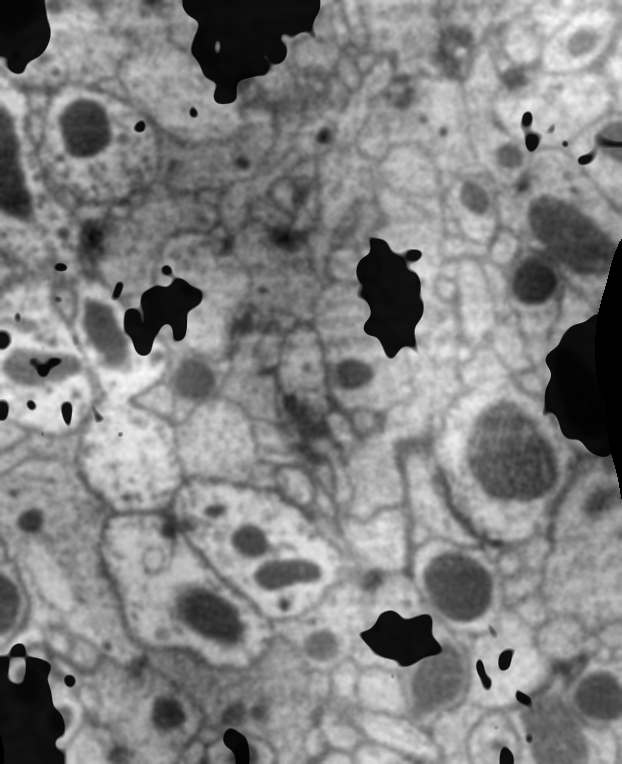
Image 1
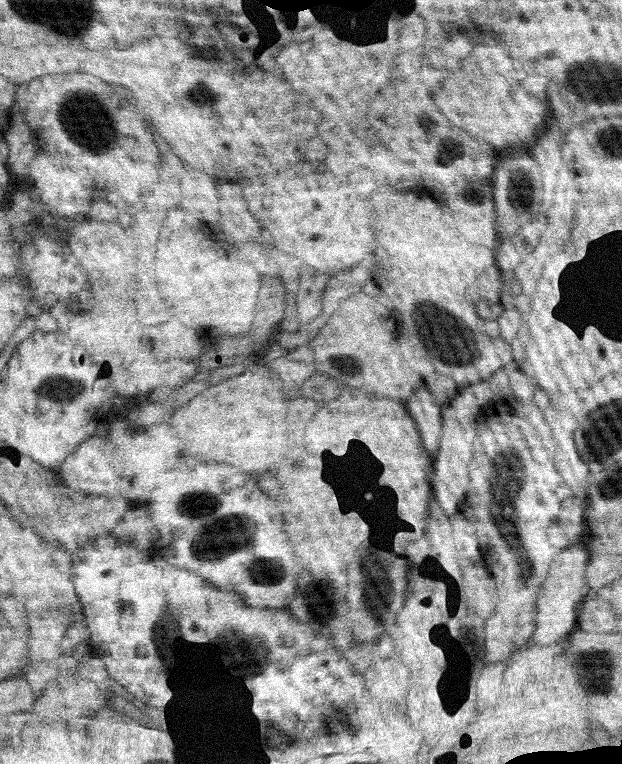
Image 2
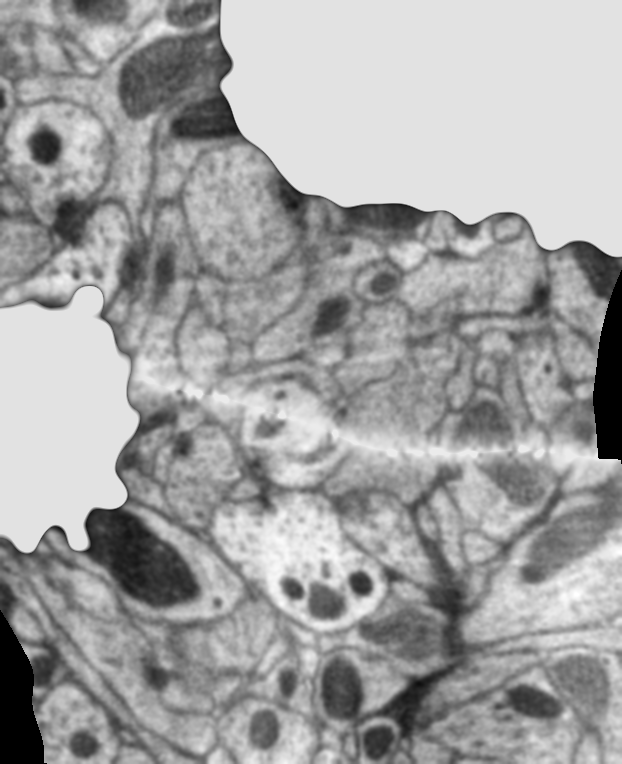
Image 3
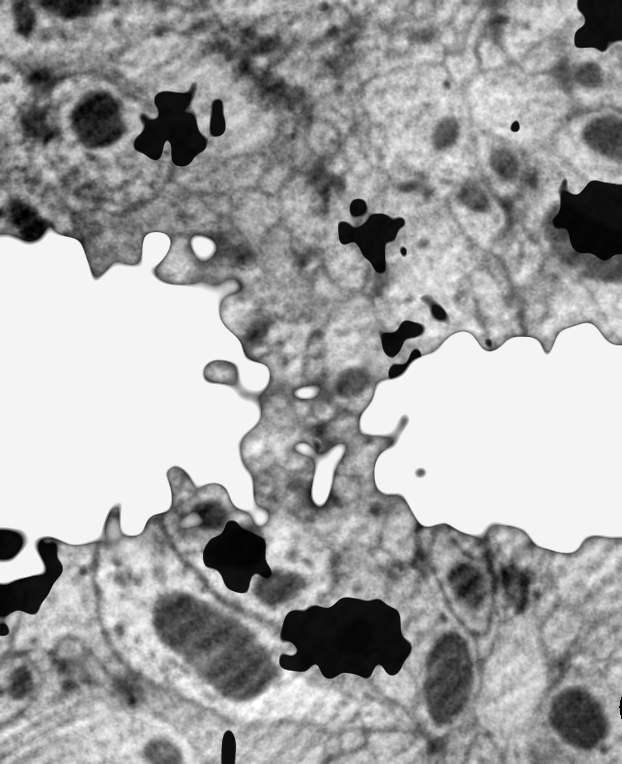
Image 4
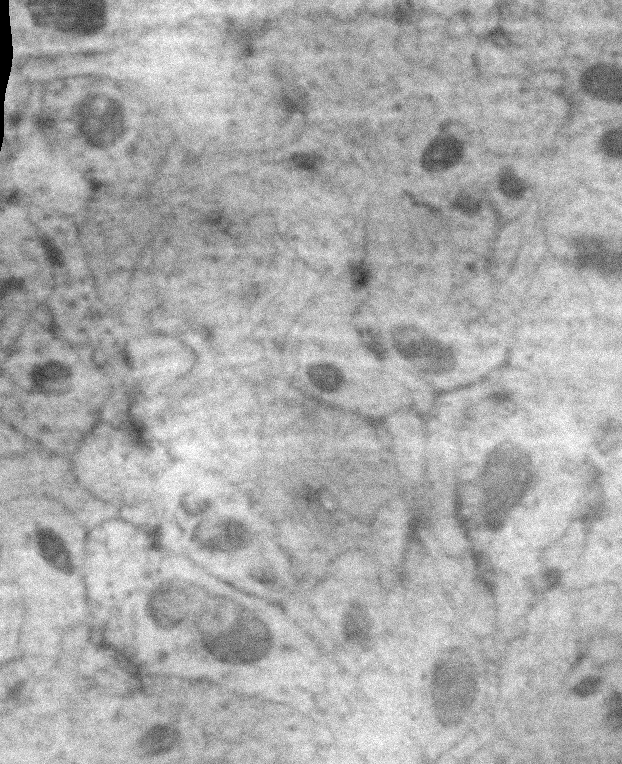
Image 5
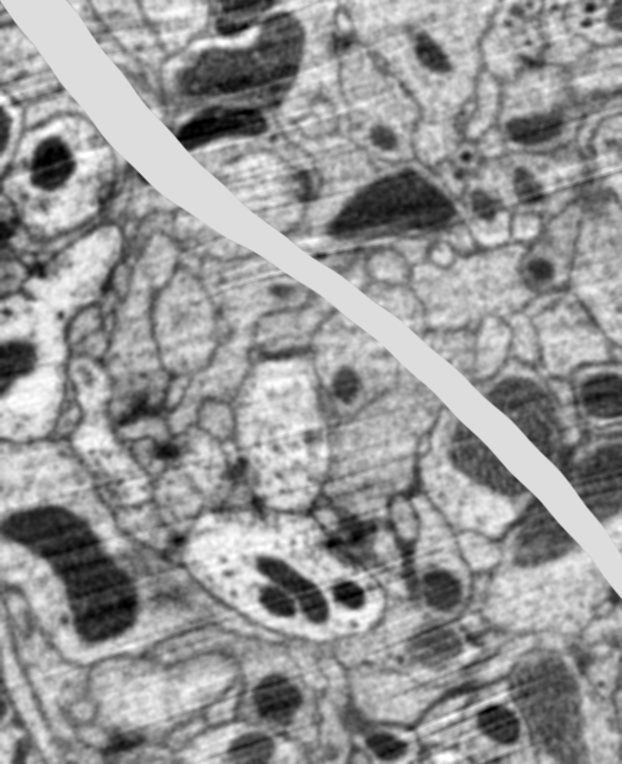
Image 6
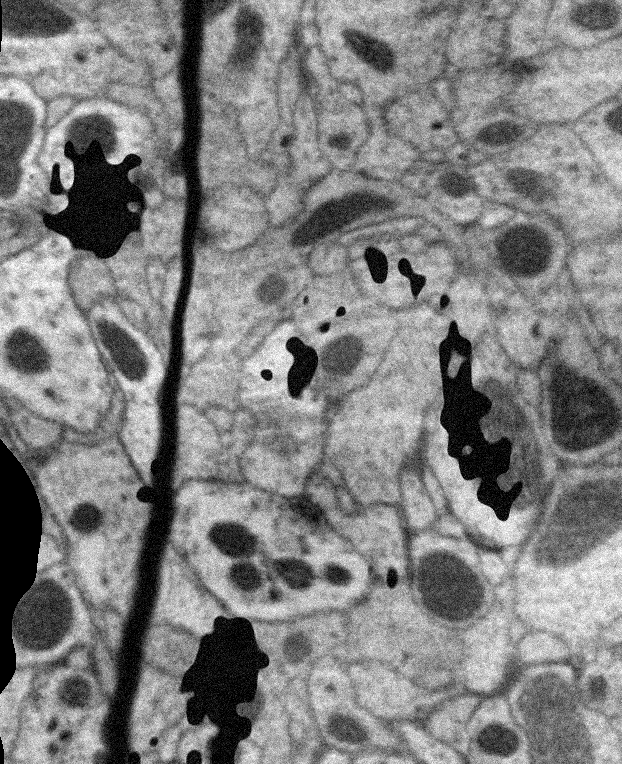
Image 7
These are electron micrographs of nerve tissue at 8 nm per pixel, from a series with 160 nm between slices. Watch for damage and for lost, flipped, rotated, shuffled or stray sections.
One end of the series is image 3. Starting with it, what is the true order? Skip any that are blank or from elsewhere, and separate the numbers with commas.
3, 6, 7, 1, 4, 5, 2

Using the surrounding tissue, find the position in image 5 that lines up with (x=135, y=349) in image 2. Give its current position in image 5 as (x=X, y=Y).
(x=128, y=339)

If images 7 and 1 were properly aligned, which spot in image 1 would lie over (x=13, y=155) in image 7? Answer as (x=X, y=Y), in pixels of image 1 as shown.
(x=4, y=149)

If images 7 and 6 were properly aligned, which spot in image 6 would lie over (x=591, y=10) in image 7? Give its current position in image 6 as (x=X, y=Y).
(x=598, y=14)

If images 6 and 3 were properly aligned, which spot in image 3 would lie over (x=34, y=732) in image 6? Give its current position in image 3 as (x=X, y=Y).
(x=99, y=694)

